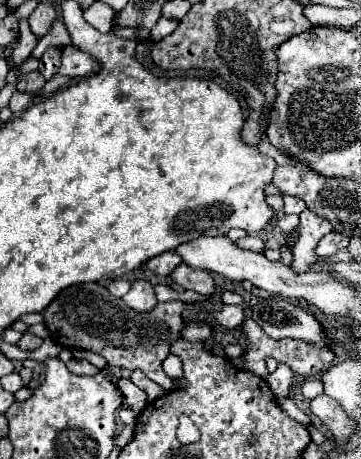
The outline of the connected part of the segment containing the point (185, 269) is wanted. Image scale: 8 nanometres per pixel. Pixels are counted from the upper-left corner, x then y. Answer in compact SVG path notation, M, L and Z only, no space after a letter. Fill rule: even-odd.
M180 262L174 272L170 274L172 282L180 284L186 290L194 290L198 294L212 294L214 290L214 280L210 278L210 274L206 270L200 268L190 268L188 264Z

